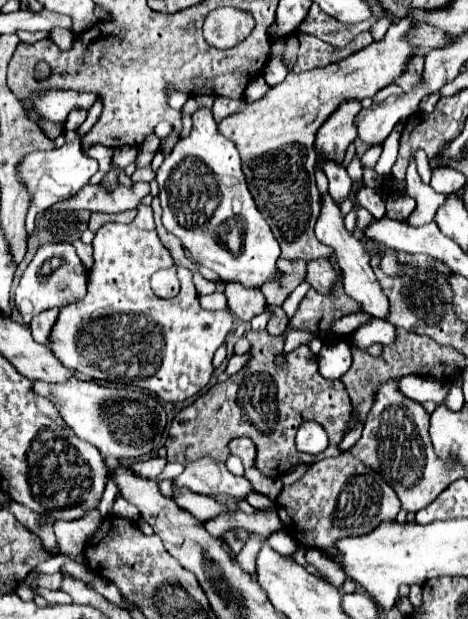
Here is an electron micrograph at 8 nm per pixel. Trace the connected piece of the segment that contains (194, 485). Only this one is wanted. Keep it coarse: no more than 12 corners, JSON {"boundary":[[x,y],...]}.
{"boundary":[[209,457],[189,463],[173,483],[209,497],[245,499],[253,485]]}

